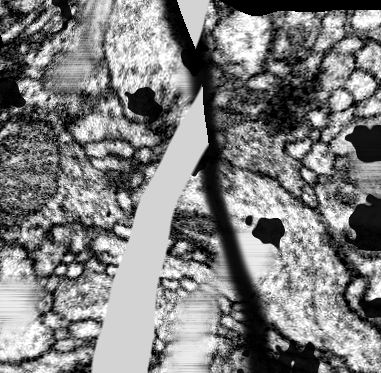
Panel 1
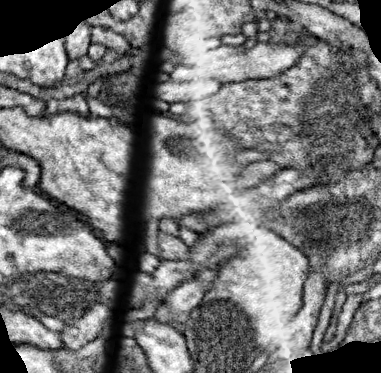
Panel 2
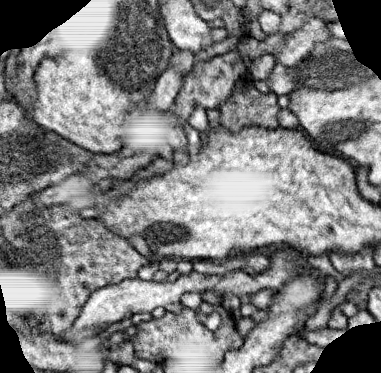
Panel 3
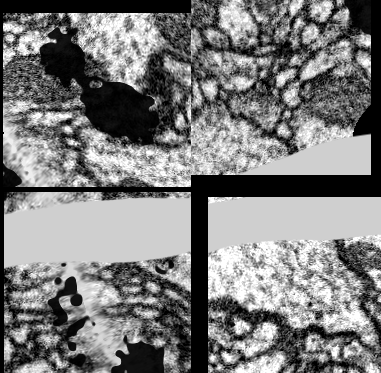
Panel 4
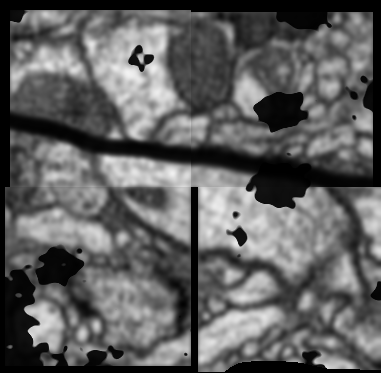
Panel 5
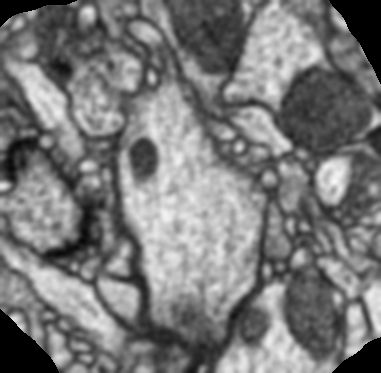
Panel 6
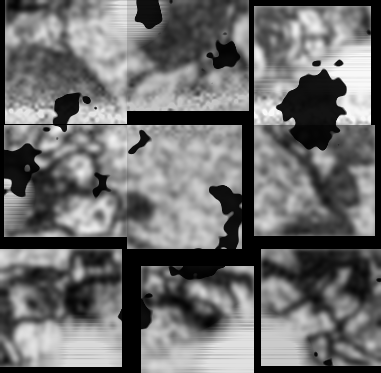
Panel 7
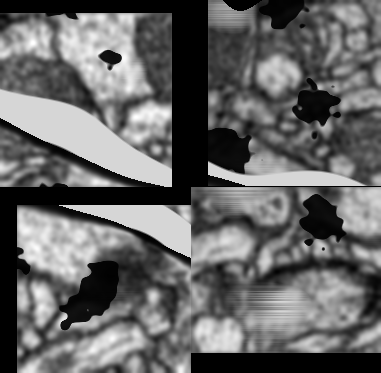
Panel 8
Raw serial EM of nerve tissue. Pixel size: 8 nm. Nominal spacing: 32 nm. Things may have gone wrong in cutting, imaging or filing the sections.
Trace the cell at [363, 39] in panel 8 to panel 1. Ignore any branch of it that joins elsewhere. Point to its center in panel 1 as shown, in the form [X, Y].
[363, 88]

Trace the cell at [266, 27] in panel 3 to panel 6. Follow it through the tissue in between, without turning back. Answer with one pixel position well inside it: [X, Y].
[358, 248]

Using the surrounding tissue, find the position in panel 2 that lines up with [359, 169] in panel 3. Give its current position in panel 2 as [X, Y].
[32, 184]

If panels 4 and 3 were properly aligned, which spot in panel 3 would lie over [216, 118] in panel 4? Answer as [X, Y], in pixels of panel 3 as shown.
[216, 141]

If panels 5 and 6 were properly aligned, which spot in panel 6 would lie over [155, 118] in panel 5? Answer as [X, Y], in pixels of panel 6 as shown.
[252, 97]

